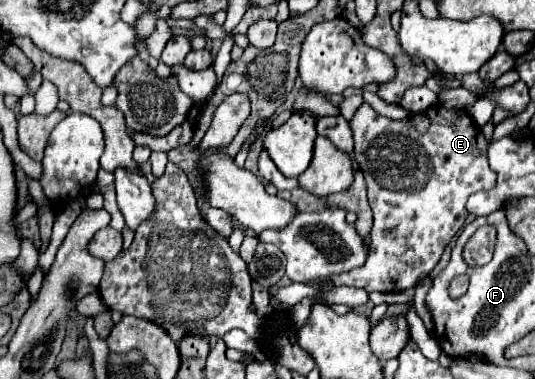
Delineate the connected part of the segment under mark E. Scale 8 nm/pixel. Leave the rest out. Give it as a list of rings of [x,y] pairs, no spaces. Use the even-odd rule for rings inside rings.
[[[362,103],[350,119],[350,127],[354,133],[354,159],[358,161],[368,185],[374,225],[370,231],[366,263],[356,271],[334,277],[334,285],[364,287],[370,293],[400,293],[412,289],[424,273],[432,273],[444,247],[464,225],[468,215],[468,197],[480,189],[490,189],[496,185],[496,173],[490,169],[486,159],[488,141],[470,119],[468,111],[446,111],[444,105],[434,105],[406,121],[392,121],[378,115],[368,103]]]

